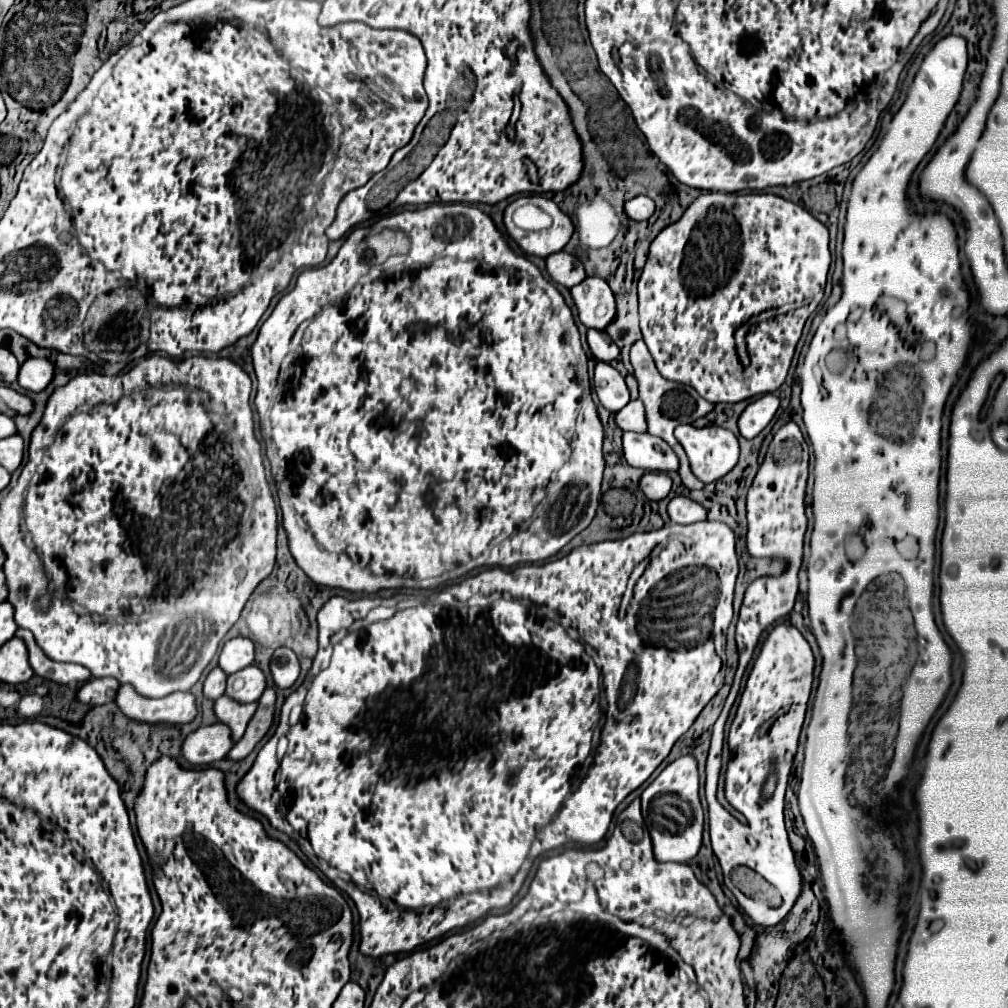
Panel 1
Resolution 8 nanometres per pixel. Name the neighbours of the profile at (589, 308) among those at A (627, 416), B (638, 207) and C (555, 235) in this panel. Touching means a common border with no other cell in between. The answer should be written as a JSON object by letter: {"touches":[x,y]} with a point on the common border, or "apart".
{"A":"apart","B":"apart","C":"apart"}

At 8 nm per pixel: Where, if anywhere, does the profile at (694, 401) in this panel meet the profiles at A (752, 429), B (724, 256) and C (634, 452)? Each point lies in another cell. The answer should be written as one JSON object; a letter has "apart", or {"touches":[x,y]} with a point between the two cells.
{"A":"apart","B":{"touches":[674,380]},"C":{"touches":[673,452]}}

